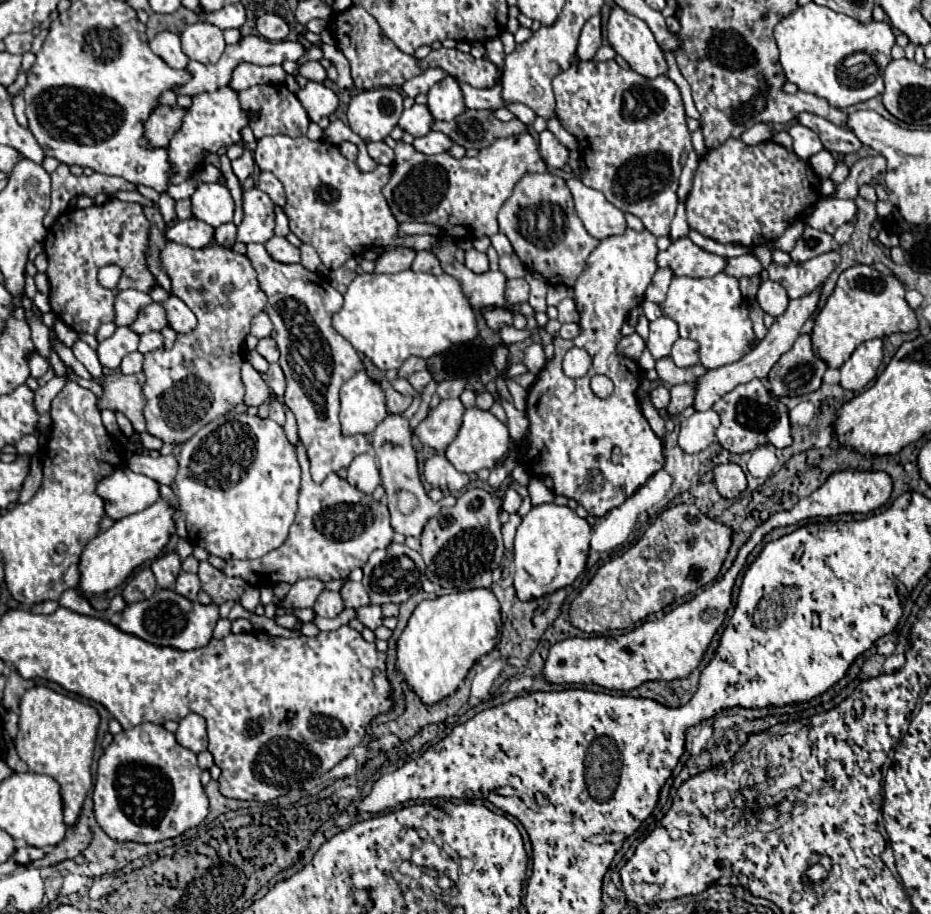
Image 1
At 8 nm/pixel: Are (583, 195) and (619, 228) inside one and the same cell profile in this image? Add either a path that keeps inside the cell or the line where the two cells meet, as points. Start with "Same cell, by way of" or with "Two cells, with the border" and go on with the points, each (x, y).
Same cell, by way of (612, 215)

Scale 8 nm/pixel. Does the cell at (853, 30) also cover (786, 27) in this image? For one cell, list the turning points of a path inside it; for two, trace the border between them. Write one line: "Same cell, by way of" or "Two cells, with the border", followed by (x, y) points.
Same cell, by way of (800, 34)

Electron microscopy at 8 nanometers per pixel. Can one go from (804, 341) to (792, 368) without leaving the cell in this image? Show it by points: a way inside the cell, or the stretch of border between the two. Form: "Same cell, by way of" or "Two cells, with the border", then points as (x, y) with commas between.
Same cell, by way of (804, 355)

